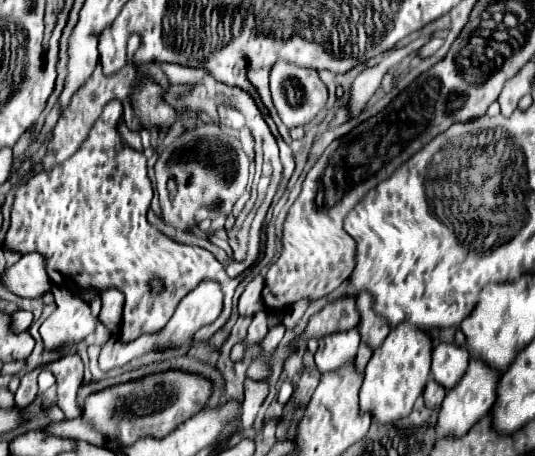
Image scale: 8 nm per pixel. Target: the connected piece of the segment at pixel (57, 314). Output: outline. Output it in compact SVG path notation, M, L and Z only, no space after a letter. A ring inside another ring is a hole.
M56 284L50 292L56 298L56 310L42 322L40 328L44 348L54 350L62 344L80 342L94 332L100 320L90 312L90 306L76 292Z

